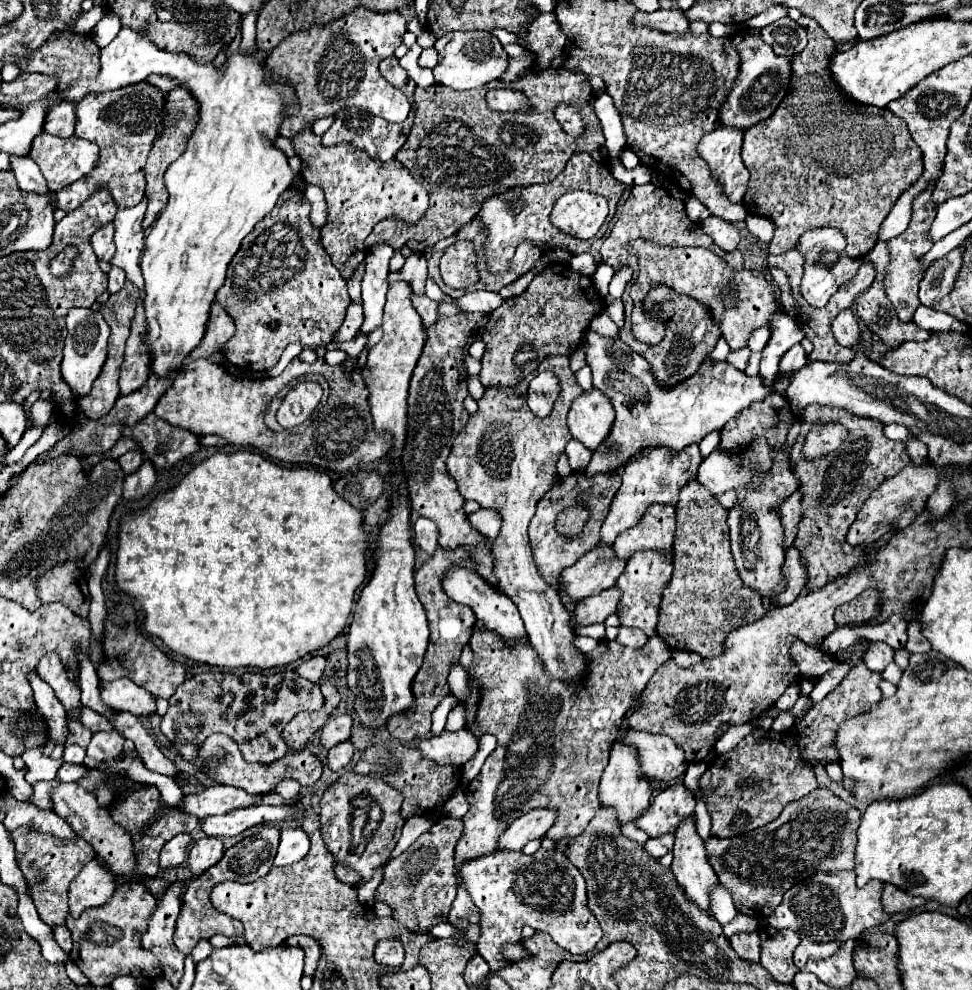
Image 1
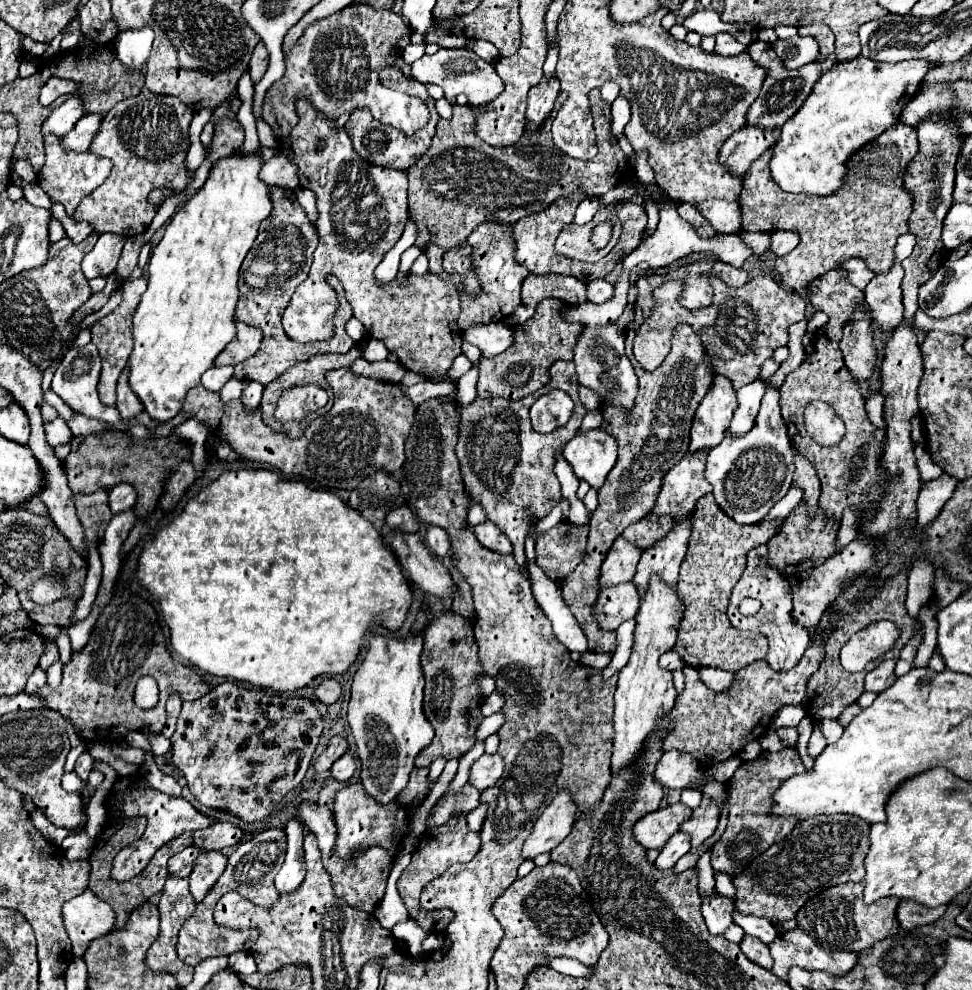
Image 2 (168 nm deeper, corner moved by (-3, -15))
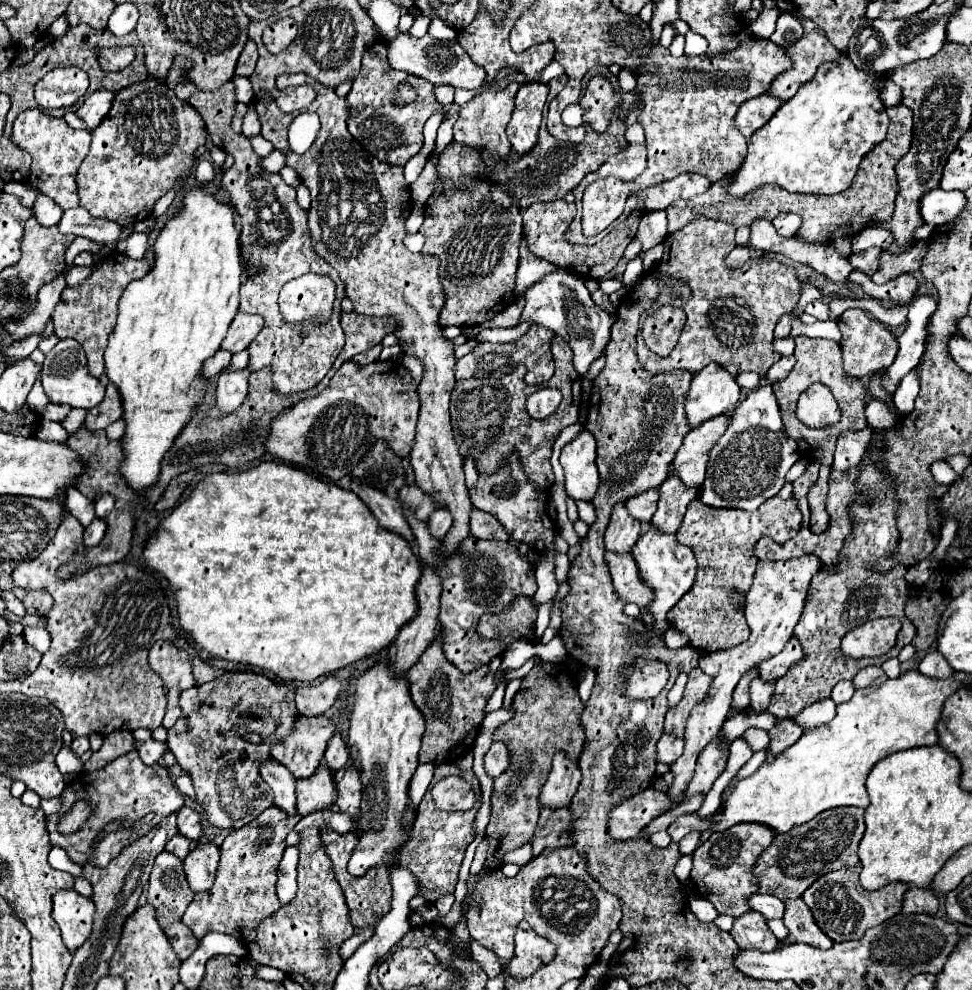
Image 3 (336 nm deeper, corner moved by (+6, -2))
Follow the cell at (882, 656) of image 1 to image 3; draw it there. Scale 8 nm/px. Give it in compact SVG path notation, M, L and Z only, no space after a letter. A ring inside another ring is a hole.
M869 665L869 667L863 667L863 669L855 675L853 683L855 683L857 689L861 689L861 687L869 687L869 685L879 685L879 683L883 683L885 679L887 679L887 675L885 675L885 671L883 671L879 665Z

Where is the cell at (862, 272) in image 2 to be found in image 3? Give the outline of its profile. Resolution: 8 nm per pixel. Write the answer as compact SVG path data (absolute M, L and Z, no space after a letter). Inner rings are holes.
M877 247L873 249L867 249L867 251L859 251L859 253L851 253L849 255L849 263L853 265L853 269L859 269L867 275L873 275L877 271L877 257L879 257L879 251Z

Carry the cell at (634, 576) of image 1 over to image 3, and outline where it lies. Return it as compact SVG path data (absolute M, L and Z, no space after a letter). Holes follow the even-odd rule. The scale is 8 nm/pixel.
M671 473L659 487L659 505L653 519L645 525L645 529L657 529L663 533L677 533L687 509L687 503L699 495L697 489L689 489Z

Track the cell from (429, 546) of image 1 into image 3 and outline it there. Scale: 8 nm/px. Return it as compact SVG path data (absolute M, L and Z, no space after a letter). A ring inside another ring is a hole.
M437 509L431 513L431 517L427 519L427 527L429 527L429 533L435 537L435 539L443 539L443 535L449 531L453 519L449 515L449 511L445 509Z

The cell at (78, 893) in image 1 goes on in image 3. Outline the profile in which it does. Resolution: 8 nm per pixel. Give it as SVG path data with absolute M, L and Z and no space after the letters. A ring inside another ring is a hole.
M63 889L53 895L53 919L57 921L63 943L71 953L85 943L87 931L91 931L93 911L93 901L79 895L75 889Z

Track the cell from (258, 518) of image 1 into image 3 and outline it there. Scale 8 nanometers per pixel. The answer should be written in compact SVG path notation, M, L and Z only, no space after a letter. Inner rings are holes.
M263 461L257 467L241 473L211 473L195 485L191 495L173 509L173 513L163 519L157 529L149 535L143 547L143 561L169 581L177 603L179 627L193 635L193 641L207 653L221 657L225 661L255 665L265 671L275 673L281 681L315 681L319 675L345 667L359 661L381 647L397 635L397 631L417 613L415 585L421 577L419 559L413 555L411 547L403 537L379 527L373 513L363 505L363 501L353 493L345 491L335 483L325 483L309 473L295 469L277 461Z

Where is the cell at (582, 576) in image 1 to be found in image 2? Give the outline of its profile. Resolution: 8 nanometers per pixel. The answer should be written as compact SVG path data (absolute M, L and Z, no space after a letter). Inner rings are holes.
M620 536L608 550L606 560L602 564L602 570L600 570L602 588L630 582L636 572L640 554L642 554L642 550L636 548L636 544L628 544L628 540L624 540L624 536Z

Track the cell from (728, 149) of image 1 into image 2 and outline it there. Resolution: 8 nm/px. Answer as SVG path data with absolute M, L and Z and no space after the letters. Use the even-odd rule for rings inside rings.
M744 126L724 142L720 152L720 164L724 164L736 176L744 176L750 164L770 146L774 146L774 142L774 130Z

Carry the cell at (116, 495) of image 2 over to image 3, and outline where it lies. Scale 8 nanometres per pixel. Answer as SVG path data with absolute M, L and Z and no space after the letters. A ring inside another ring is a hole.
M103 495L101 499L95 501L95 513L101 519L105 519L113 511L113 507L115 507L115 497L113 495Z

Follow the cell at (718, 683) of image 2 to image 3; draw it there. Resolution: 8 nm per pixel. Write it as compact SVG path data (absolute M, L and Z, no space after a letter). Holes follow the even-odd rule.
M803 555L803 557L791 559L791 561L759 561L753 585L747 593L747 607L745 607L745 619L747 619L747 625L751 627L751 637L745 643L741 643L739 647L733 647L729 651L705 653L699 659L701 671L705 675L709 675L713 679L713 683L711 683L711 691L707 693L707 699L699 707L695 707L695 711L691 711L691 717L687 721L685 751L671 765L671 773L675 775L675 781L673 781L673 787L669 787L667 795L671 797L673 805L685 791L687 783L691 781L699 753L703 751L705 745L709 745L717 737L717 731L725 723L725 719L729 715L729 705L731 705L731 691L743 677L743 671L747 671L747 667L757 667L763 659L783 651L785 643L793 635L793 627L797 625L797 621L805 609L805 603L807 603L807 591L809 591L811 577L819 569L821 569L821 561L815 555Z

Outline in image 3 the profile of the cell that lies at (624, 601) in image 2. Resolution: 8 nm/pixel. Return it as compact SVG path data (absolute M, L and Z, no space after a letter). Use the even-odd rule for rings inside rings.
M605 553L605 561L609 565L615 593L623 603L635 603L639 607L645 607L651 601L651 591L639 583L639 571L635 567L635 559L631 559L631 553L615 555Z

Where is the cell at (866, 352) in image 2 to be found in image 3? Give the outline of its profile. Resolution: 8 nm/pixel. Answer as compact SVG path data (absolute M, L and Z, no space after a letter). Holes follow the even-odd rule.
M847 309L837 319L837 325L839 325L839 331L843 335L843 339L841 339L843 363L845 363L845 371L849 375L865 377L865 375L871 375L873 371L885 369L893 363L895 353L897 353L897 337L891 335L883 323L869 319L867 313L861 309Z

